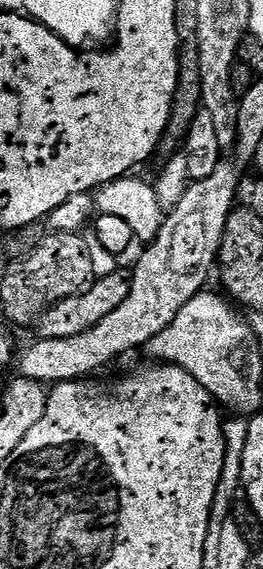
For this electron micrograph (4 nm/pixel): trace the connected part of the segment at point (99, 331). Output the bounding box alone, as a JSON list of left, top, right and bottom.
[18,159,242,383]

